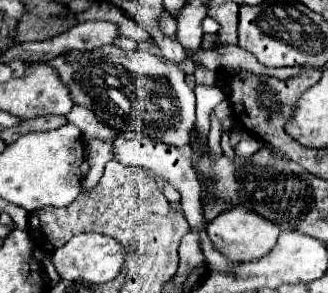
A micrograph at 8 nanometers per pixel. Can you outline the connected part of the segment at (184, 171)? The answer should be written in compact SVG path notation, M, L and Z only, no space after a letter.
M138 135L138 137L132 137L132 139L114 139L114 147L112 147L112 153L114 153L114 159L122 165L138 165L138 167L146 167L150 171L154 171L156 175L164 177L176 191L180 191L182 195L182 209L184 209L184 215L188 219L188 223L192 225L192 229L200 235L200 245L202 245L202 251L204 251L204 257L208 261L208 267L212 269L222 269L226 271L228 267L234 267L234 263L228 263L226 257L218 255L218 251L214 251L212 243L208 241L208 235L206 235L206 227L204 227L204 219L202 219L202 191L200 191L200 181L198 181L198 175L194 171L194 163L188 155L184 155L180 149L172 147L172 145L166 145L162 143L160 139L156 137L150 137L150 135Z

